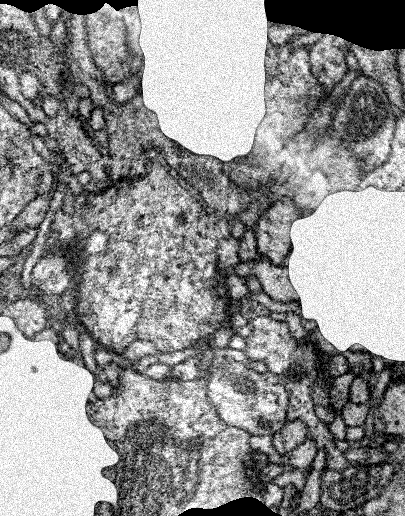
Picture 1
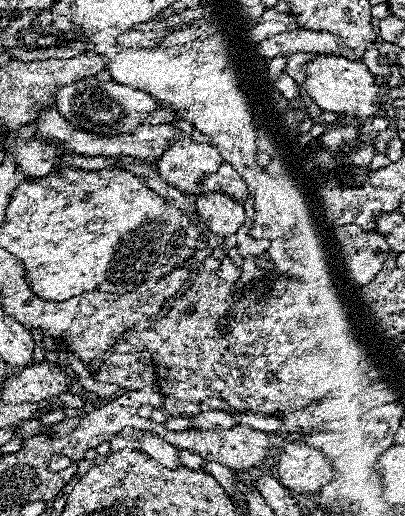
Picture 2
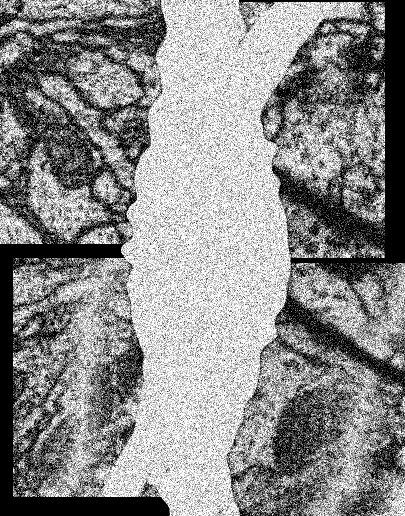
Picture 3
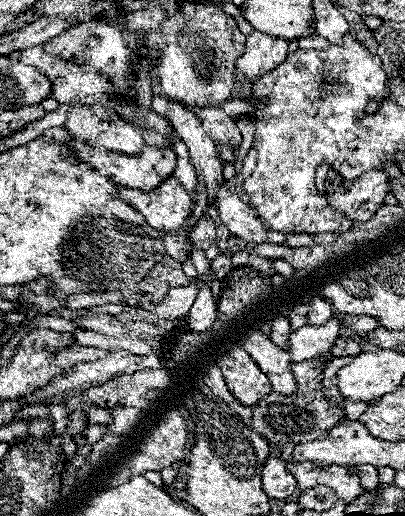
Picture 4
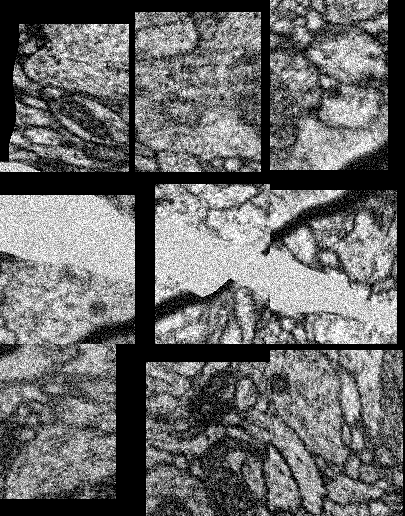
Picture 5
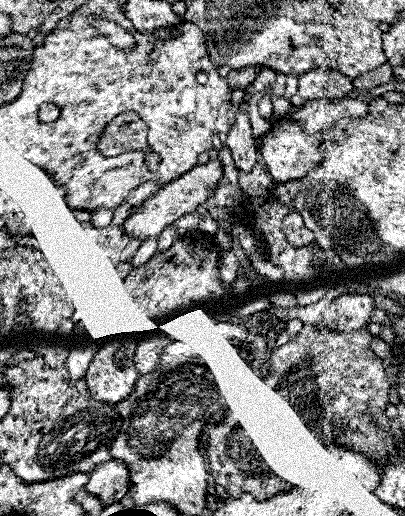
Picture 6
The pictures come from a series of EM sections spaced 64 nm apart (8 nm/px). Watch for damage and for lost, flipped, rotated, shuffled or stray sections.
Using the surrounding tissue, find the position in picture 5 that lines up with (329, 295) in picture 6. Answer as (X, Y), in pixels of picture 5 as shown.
(98, 392)

